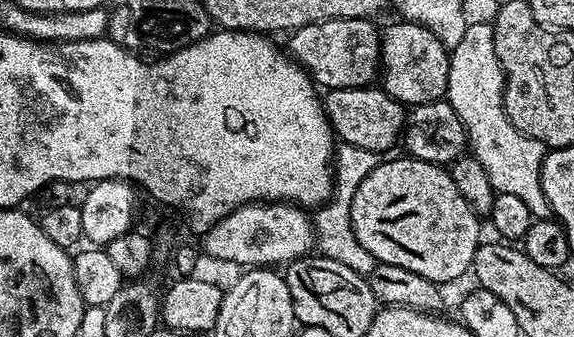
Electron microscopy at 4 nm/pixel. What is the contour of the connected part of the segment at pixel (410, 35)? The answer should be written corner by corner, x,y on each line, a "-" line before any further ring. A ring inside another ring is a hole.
403,19
397,22
397,25
390,26
388,30
385,28
380,38
383,89
405,107
441,100
448,92
450,50
425,25

